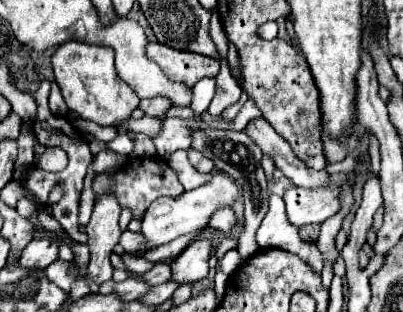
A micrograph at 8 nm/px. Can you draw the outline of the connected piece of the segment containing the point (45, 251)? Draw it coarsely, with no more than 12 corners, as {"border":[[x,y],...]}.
{"border":[[31,241],[19,263],[27,269],[49,267],[59,259],[57,241]]}

